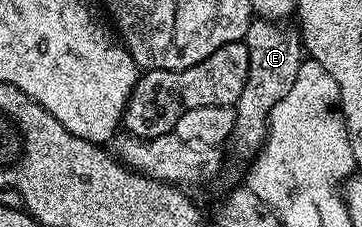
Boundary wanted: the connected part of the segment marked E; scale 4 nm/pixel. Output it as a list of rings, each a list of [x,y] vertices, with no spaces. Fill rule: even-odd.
[[[254,18],[250,23],[243,42],[247,45],[249,68],[247,69],[247,85],[243,85],[243,93],[236,103],[237,120],[231,136],[231,148],[237,155],[252,156],[260,150],[265,142],[269,124],[269,114],[287,93],[291,93],[291,85],[301,75],[303,62],[303,44],[301,36],[281,21]]]

